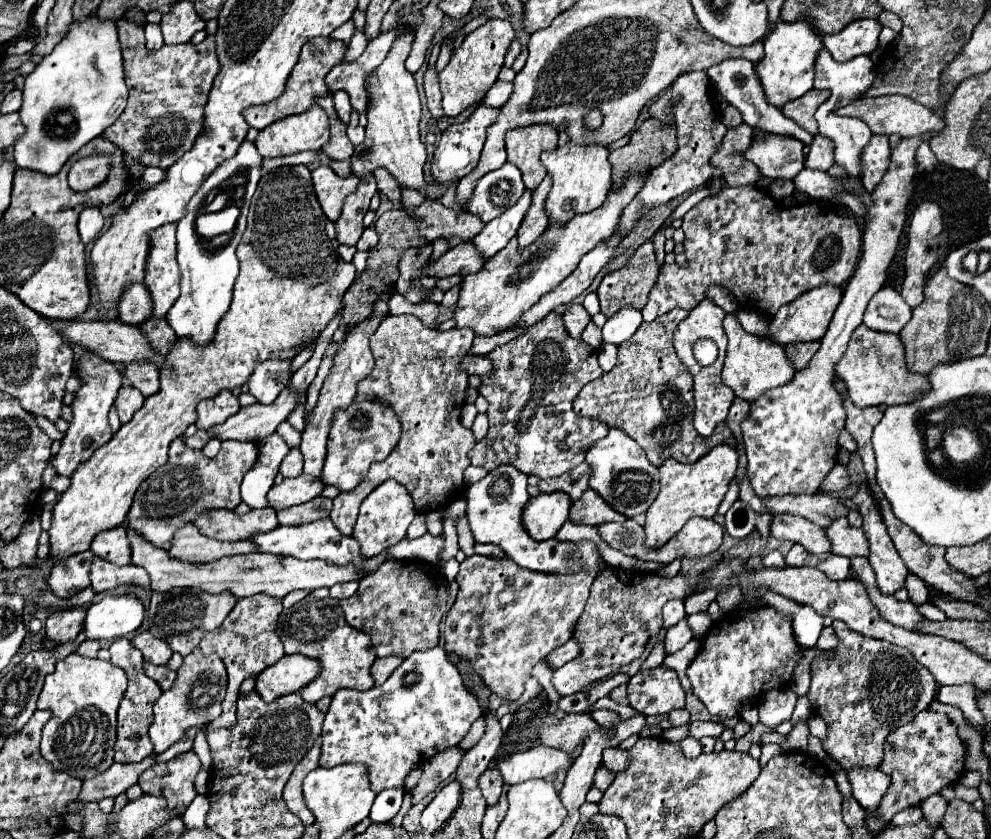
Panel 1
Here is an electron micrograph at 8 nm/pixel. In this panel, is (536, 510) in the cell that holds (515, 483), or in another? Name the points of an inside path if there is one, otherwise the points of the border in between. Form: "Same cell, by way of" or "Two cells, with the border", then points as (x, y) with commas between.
Two cells, with the border (532, 498), (527, 504), (526, 510), (523, 510), (523, 526), (525, 530), (531, 538), (538, 541), (555, 538)

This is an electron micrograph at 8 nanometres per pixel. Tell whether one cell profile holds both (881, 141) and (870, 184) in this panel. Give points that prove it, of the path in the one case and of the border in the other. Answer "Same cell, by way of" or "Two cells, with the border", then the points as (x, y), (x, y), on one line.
Same cell, by way of (877, 156), (867, 160)

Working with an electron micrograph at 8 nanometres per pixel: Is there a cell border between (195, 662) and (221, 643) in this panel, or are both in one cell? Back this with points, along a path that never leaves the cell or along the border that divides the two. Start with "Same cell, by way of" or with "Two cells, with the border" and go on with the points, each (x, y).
Two cells, with the border (199, 647), (205, 656), (210, 656), (211, 654), (219, 656), (228, 674), (226, 696), (223, 702), (221, 702), (221, 715), (209, 723)

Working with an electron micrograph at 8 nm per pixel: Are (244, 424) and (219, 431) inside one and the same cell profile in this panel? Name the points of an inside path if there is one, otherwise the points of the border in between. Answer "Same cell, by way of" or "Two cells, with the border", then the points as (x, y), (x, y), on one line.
Same cell, by way of (241, 428)

